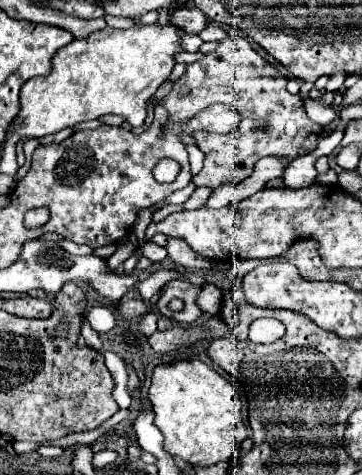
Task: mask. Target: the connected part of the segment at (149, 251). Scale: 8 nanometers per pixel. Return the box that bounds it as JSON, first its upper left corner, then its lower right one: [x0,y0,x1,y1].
[134,241,167,263]

